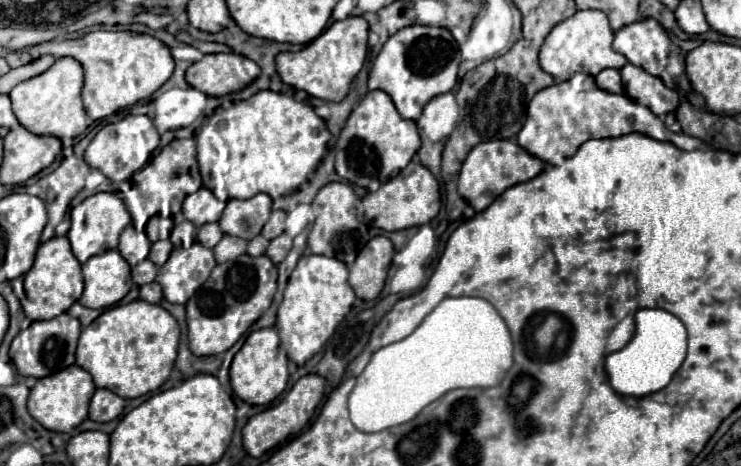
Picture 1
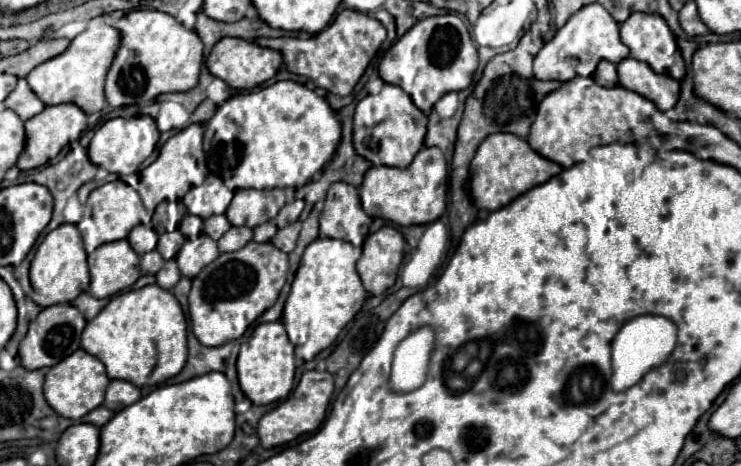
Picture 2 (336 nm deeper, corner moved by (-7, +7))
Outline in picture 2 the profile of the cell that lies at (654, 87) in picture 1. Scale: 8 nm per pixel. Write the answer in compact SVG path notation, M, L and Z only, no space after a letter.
M632 57L620 61L616 69L622 87L650 99L660 111L668 111L676 105L680 93L680 83L676 79L668 75L658 75L648 65Z

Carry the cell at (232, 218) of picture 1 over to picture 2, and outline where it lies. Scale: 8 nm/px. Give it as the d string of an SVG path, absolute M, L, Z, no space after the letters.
M238 189L226 211L226 217L232 225L246 225L254 229L266 221L272 221L284 207L284 203L286 195L282 189L274 191Z

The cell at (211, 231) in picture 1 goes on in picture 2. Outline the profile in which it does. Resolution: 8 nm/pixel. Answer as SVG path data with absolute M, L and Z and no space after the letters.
M212 215L208 219L204 219L204 231L214 239L218 241L228 229L230 229L230 221L226 219L226 215Z

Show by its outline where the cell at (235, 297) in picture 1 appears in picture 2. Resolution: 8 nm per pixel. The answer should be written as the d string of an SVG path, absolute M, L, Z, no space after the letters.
M250 241L240 251L222 253L216 261L206 265L192 279L188 295L192 331L202 345L218 347L244 335L250 323L254 323L266 309L270 309L280 289L286 283L288 255L276 249L272 243Z

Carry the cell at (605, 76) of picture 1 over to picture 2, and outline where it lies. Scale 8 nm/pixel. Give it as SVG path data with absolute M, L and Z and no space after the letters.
M600 61L600 65L594 71L594 81L602 87L616 87L618 85L618 73L616 73L616 65L610 61Z

